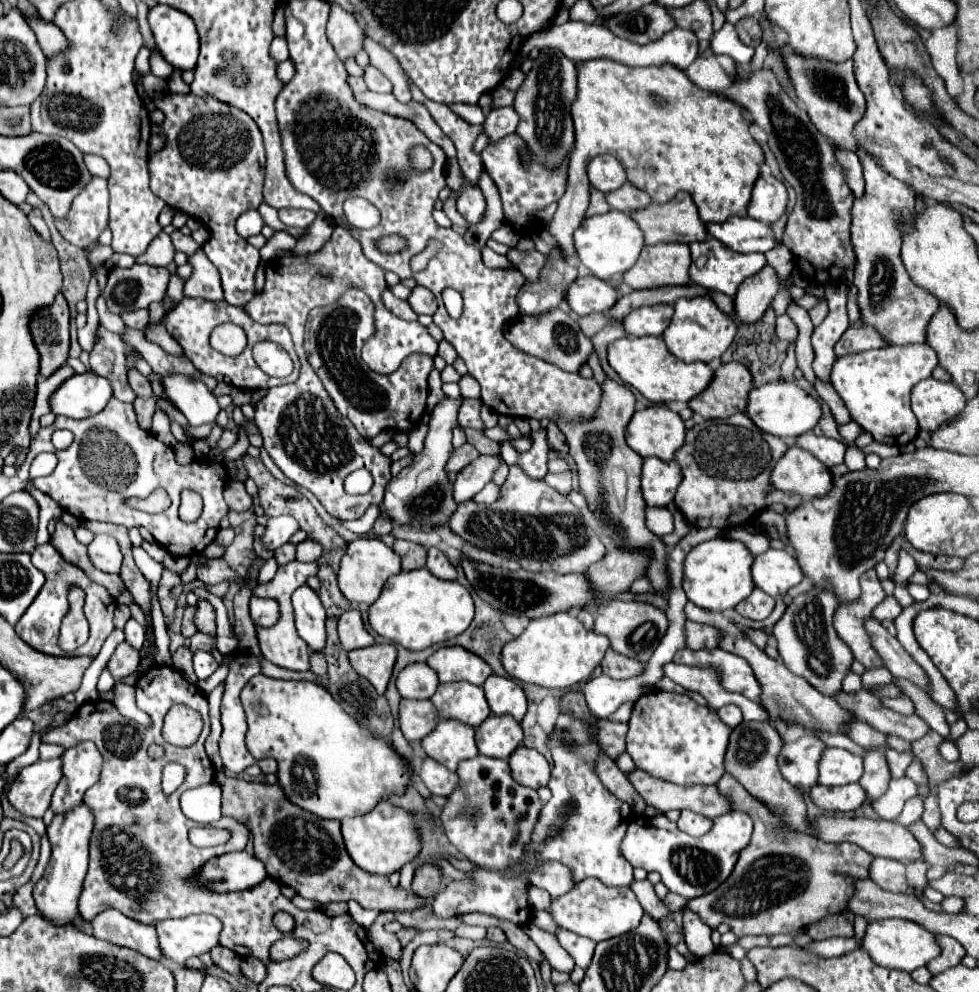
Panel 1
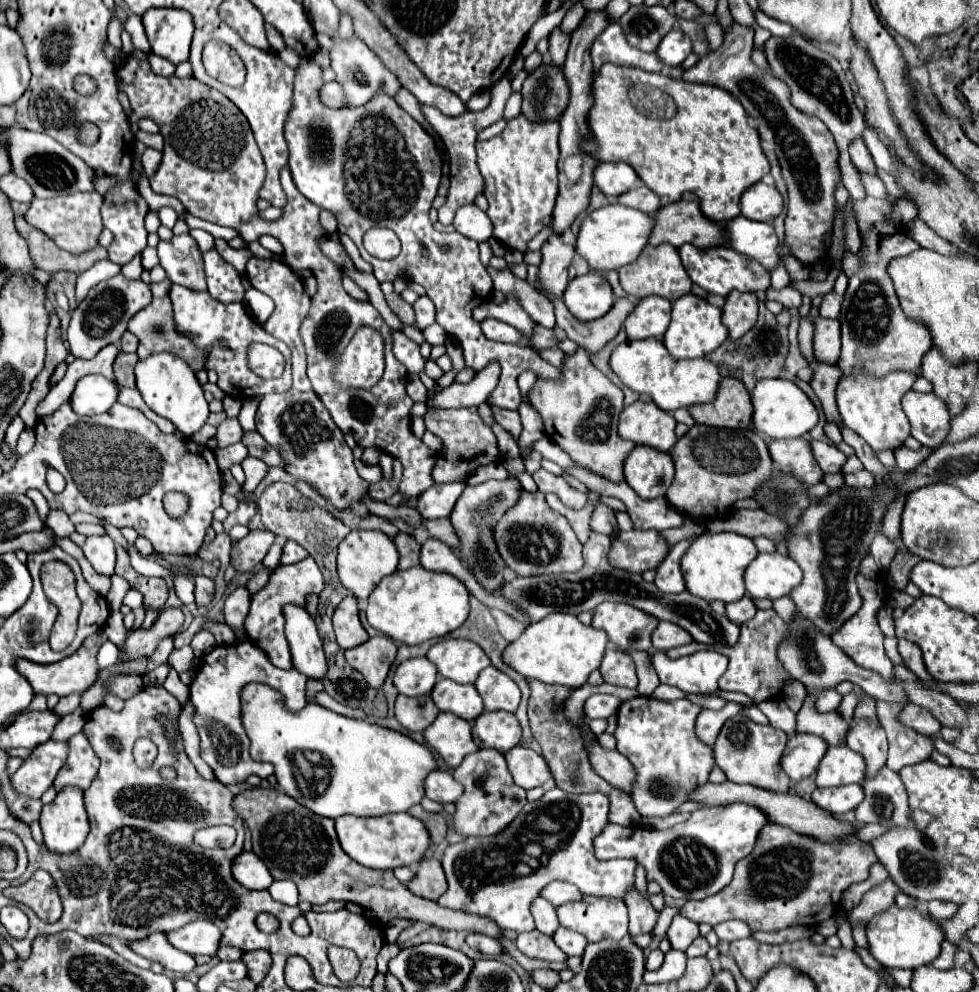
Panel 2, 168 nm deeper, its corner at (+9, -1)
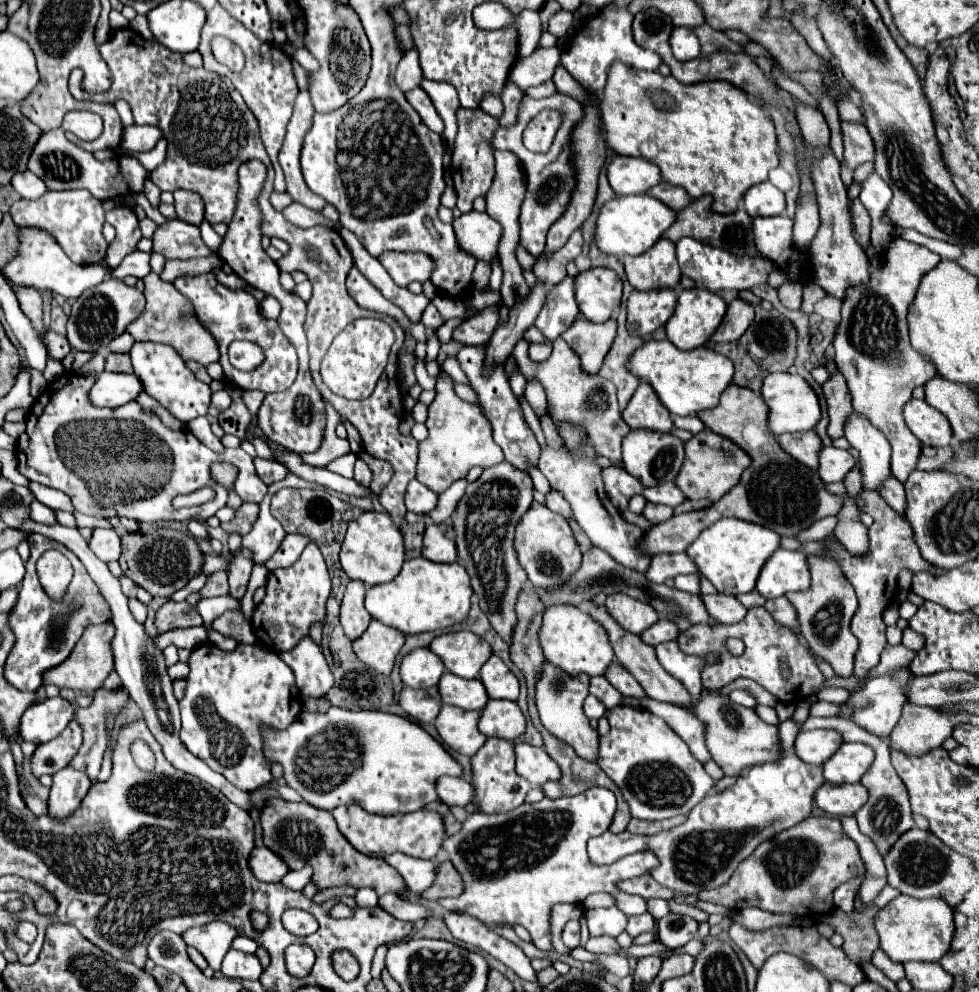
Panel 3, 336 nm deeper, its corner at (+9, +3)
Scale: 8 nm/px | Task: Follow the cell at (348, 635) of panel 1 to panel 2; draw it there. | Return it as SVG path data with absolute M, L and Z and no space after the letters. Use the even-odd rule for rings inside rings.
M347 596L333 614L333 628L335 628L335 636L337 642L343 650L347 648L355 648L359 644L363 644L369 634L365 632L361 620L359 620L359 608L357 608L357 598L355 596Z

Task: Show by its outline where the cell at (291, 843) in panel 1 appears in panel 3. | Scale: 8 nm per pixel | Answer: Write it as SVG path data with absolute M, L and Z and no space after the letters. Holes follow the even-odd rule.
M269 798L265 806L259 808L259 814L263 828L263 846L273 850L291 870L311 866L311 882L317 886L317 890L327 890L335 886L353 886L359 890L359 886L369 886L375 888L379 896L387 892L395 892L401 896L407 892L407 884L403 884L399 872L387 866L383 858L363 856L355 852L351 844L347 844L331 812L319 810L307 802L287 802L283 798Z

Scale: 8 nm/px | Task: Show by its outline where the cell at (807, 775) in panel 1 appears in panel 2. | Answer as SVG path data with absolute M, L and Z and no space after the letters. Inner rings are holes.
M793 734L781 758L781 766L793 782L815 774L829 744L815 734Z

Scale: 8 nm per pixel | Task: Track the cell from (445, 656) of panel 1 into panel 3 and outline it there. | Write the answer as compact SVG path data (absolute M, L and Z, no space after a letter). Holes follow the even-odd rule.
M471 632L441 634L429 648L443 660L451 674L461 678L477 678L481 666L491 656L491 646Z

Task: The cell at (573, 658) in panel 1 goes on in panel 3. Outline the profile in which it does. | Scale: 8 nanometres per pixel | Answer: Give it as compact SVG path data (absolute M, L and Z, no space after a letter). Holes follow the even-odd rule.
M567 604L545 610L543 624L539 628L539 644L545 660L555 668L561 668L569 676L577 676L581 672L589 676L601 676L605 668L613 662L613 648L609 644L605 628L589 614Z

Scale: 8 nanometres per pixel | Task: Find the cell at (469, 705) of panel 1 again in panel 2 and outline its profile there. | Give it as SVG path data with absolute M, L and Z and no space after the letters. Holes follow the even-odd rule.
M441 678L431 690L431 698L443 712L453 712L463 720L475 720L483 712L481 696L473 684L457 684Z

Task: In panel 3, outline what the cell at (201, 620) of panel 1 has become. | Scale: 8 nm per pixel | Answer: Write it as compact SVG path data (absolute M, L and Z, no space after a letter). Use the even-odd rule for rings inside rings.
M221 570L221 572L215 572L207 578L205 586L201 588L201 596L225 596L229 594L229 584L227 584L227 572Z

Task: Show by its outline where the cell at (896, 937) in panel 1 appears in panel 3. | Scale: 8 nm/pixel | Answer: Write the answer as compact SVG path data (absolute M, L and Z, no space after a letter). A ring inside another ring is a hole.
M899 894L885 908L881 908L875 916L875 928L879 934L881 950L893 962L905 963L910 960L923 962L939 962L943 954L947 954L953 938L953 910L947 902L939 898L911 898Z

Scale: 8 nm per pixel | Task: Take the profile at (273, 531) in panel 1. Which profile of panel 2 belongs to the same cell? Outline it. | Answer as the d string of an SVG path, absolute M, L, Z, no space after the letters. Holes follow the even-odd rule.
M249 532L243 540L239 540L231 548L231 566L237 574L253 572L255 566L261 564L265 558L269 546L273 544L275 534L273 532Z

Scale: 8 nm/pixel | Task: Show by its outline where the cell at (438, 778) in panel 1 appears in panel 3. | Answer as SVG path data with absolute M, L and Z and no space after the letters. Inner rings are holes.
M441 776L437 780L437 794L439 794L439 800L447 806L465 806L473 798L473 788L463 778Z

